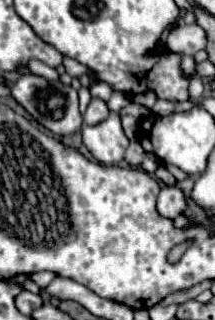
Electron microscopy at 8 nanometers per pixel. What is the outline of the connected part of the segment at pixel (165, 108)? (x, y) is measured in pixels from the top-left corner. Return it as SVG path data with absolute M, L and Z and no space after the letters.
M158 99L151 111L154 115L165 116L173 113L174 109L174 102Z

